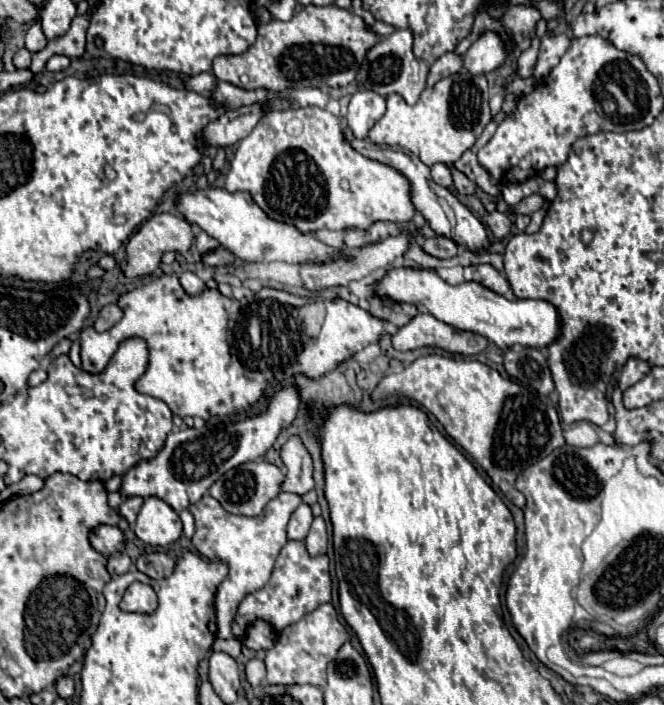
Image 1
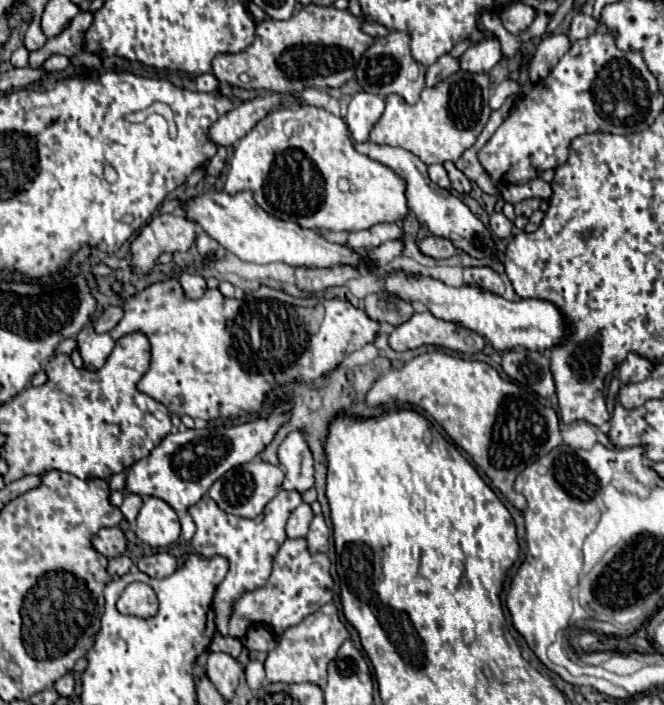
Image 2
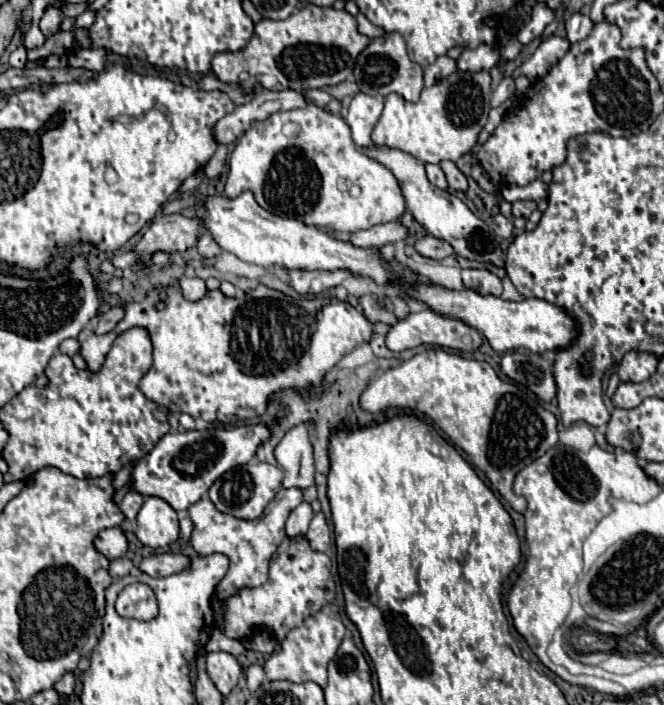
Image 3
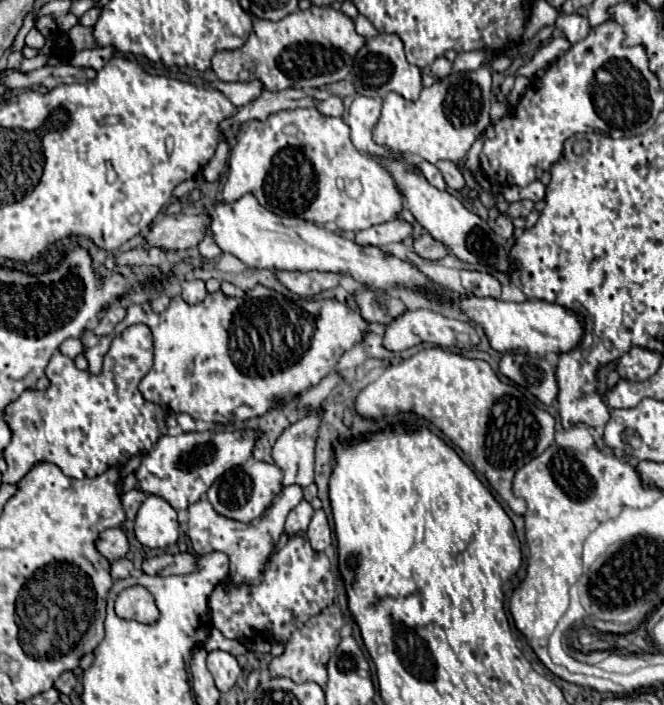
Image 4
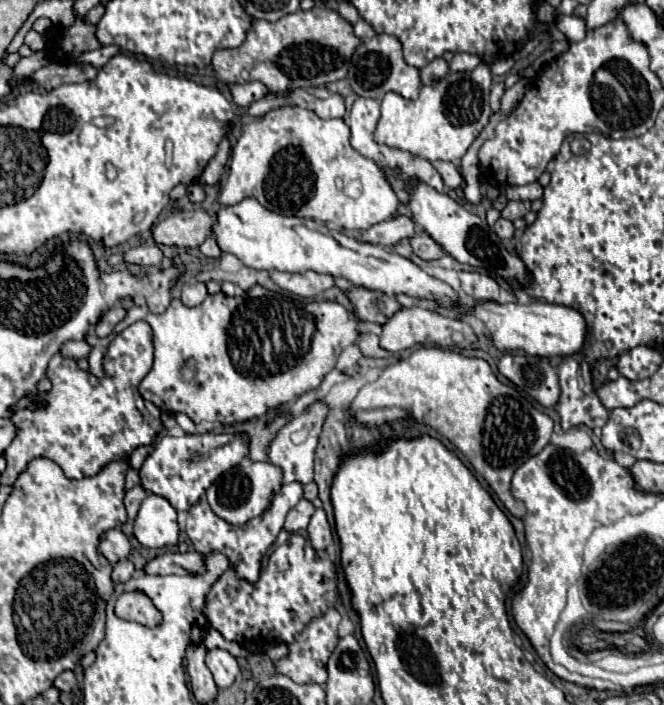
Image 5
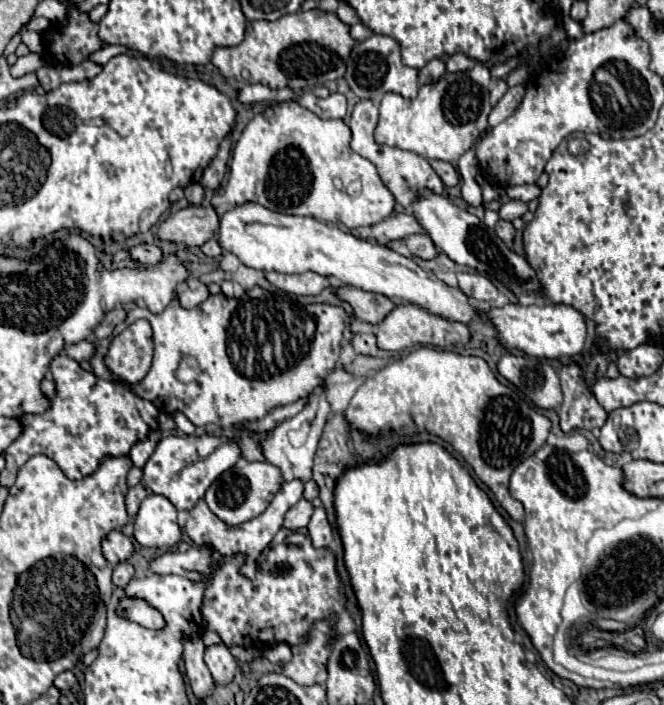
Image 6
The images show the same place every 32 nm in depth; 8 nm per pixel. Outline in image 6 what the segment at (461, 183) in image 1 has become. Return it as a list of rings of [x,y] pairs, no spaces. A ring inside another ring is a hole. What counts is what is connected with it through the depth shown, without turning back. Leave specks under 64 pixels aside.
[[[432,160],[430,162],[432,168],[438,172],[438,176],[442,178],[442,182],[450,188],[450,186],[456,186],[460,182],[460,176],[458,176],[458,170],[450,164],[450,162],[442,162],[442,160]]]

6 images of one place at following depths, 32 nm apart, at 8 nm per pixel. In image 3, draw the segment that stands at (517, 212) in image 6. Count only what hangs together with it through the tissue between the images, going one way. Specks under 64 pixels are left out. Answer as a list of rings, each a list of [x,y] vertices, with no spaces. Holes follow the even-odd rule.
[[[534,200],[514,202],[514,204],[512,204],[512,214],[514,214],[514,216],[524,216],[524,218],[528,218],[536,208],[538,208],[538,204],[536,204]]]

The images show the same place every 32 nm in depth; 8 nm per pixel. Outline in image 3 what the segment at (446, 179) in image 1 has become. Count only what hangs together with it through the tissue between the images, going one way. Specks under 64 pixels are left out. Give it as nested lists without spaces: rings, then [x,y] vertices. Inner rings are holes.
[[[426,164],[426,174],[428,174],[428,180],[430,180],[432,184],[436,184],[438,188],[442,188],[442,190],[448,188],[446,174],[444,174],[444,170],[442,170],[438,164]]]

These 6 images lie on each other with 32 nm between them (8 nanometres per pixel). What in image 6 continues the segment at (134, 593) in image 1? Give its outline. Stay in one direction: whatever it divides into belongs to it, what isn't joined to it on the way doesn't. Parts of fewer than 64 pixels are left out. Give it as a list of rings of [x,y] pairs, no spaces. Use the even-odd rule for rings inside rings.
[[[130,596],[120,598],[118,614],[132,622],[138,622],[146,628],[162,628],[164,626],[164,618],[160,616],[160,612],[140,598],[130,598]]]

